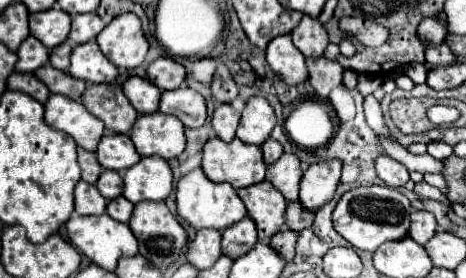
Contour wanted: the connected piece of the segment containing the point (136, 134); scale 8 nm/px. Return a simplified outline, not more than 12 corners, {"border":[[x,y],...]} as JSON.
{"border":[[139,115],[129,137],[141,157],[179,157],[183,123]]}

